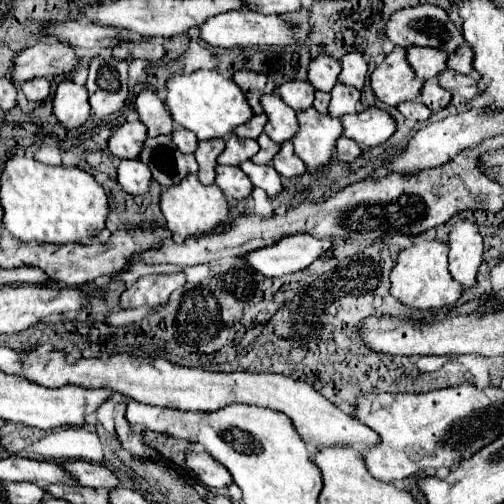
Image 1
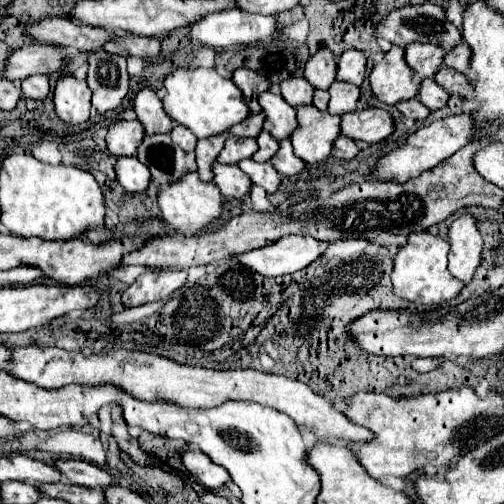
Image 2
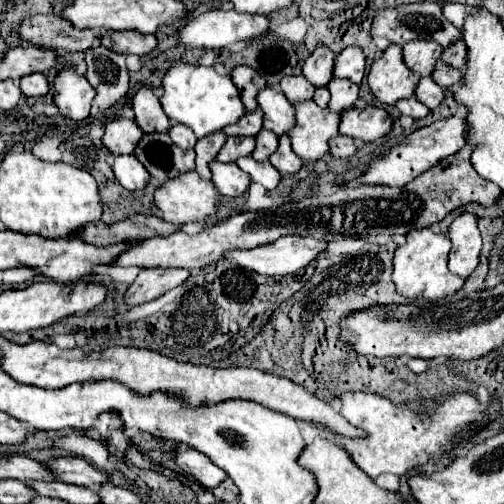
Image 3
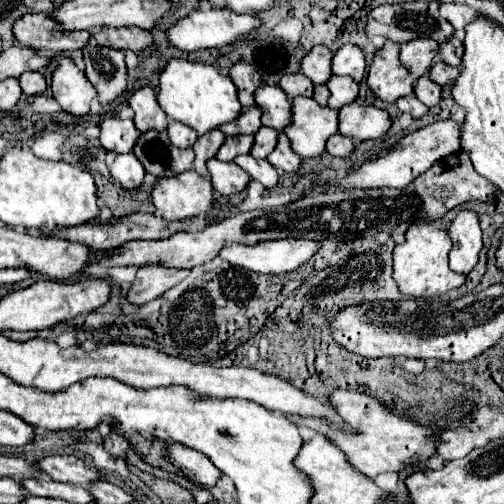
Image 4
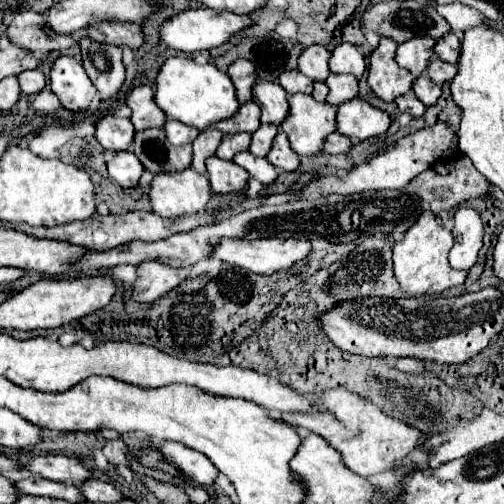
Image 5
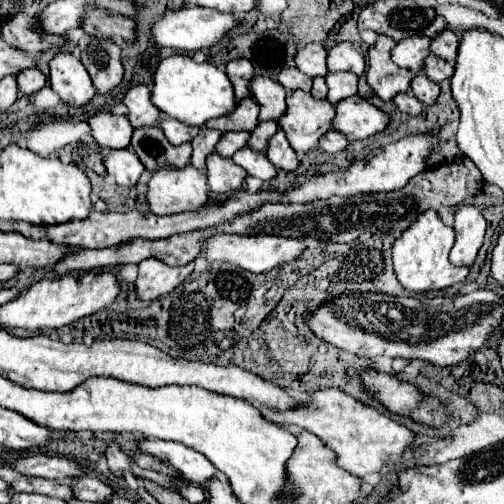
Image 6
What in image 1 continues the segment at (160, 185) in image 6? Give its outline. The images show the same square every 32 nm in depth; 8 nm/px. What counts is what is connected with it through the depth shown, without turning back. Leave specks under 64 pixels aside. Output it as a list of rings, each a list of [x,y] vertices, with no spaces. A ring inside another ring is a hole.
[[[188,174],[182,180],[182,184],[178,184],[178,186],[164,188],[160,208],[162,208],[162,214],[168,222],[168,230],[176,232],[184,238],[214,232],[218,226],[222,226],[228,220],[228,214],[230,214],[230,206],[228,206],[224,192],[216,184],[212,184],[212,186],[200,184],[196,174]]]

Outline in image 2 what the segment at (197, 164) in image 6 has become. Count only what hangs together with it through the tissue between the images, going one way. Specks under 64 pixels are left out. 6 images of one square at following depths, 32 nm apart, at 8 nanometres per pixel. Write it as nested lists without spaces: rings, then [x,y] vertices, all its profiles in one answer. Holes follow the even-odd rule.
[[[212,136],[208,140],[198,140],[196,146],[196,162],[198,162],[198,176],[202,182],[212,182],[214,172],[212,164],[216,162],[216,156],[224,148],[226,136]]]

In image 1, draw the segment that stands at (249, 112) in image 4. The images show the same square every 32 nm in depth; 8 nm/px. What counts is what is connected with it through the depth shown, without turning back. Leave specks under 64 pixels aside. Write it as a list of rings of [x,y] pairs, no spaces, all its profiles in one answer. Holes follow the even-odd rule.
[[[266,114],[254,116],[252,120],[248,120],[248,124],[242,124],[240,128],[236,128],[236,134],[242,136],[242,138],[258,138],[264,132],[266,122],[268,122],[268,116]]]

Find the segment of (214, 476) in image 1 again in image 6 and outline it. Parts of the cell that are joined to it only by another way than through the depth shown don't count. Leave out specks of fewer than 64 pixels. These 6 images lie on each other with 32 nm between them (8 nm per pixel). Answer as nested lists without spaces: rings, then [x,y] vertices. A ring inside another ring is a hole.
[[[142,440],[138,442],[142,452],[158,456],[174,470],[182,474],[184,480],[192,484],[204,484],[214,478],[216,468],[196,450],[180,444],[180,442],[164,442],[164,440]]]

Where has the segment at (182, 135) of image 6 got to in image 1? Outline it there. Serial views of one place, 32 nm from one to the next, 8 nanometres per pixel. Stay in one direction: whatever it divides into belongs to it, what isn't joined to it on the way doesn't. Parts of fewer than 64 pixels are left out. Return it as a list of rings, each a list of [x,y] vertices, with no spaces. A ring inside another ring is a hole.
[[[176,128],[172,132],[172,138],[174,138],[174,144],[178,146],[178,150],[182,154],[190,154],[190,152],[196,152],[196,146],[198,146],[198,140],[196,140],[196,134],[194,132],[188,132],[184,128]]]

